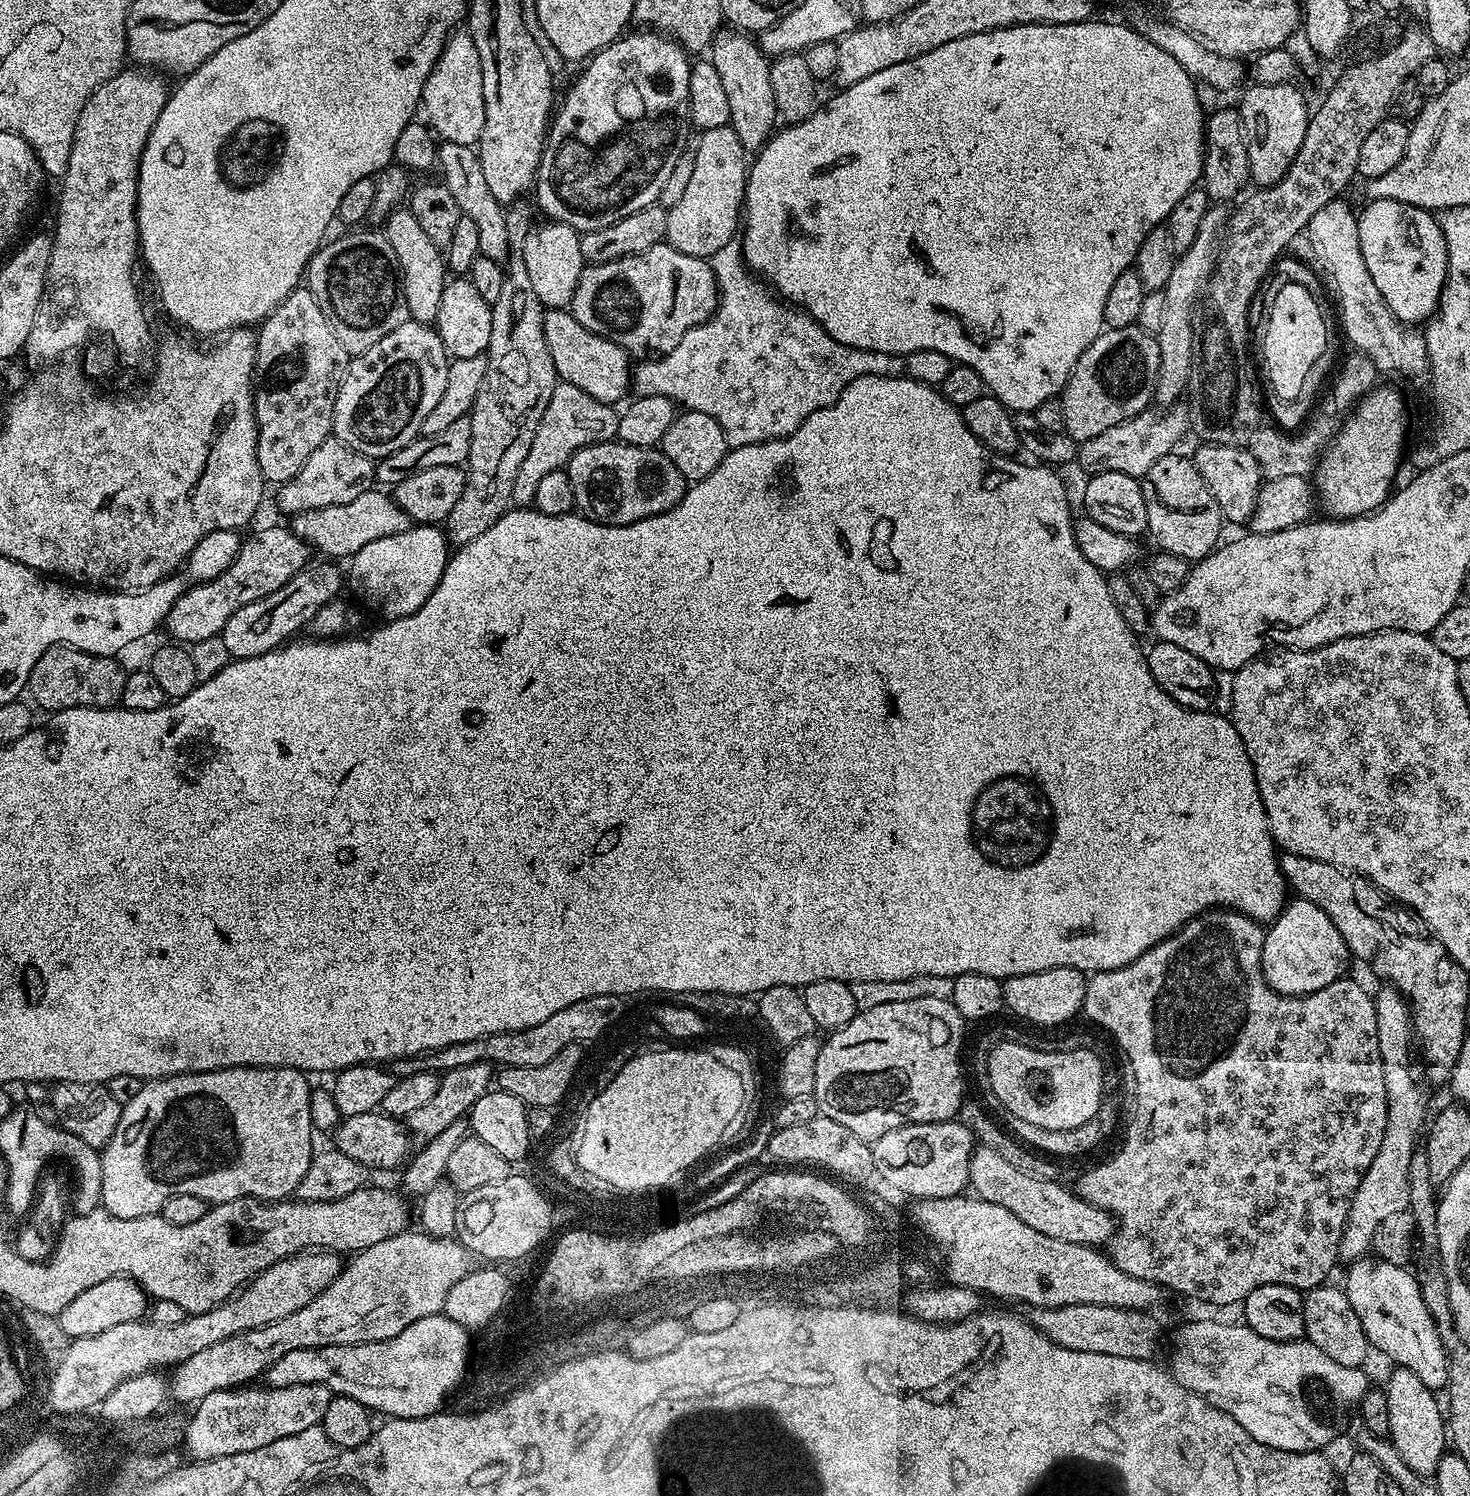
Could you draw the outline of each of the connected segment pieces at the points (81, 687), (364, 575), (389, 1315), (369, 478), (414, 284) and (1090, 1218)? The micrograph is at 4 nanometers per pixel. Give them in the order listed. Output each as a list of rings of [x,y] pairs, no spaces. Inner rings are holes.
[[[57,646],[38,658],[27,691],[32,692],[35,707],[45,708],[48,714],[71,708],[111,708],[122,701],[126,668],[120,662],[111,656],[95,656],[77,648]]]
[[[416,524],[390,538],[374,538],[351,558],[346,576],[352,579],[352,592],[364,604],[381,612],[388,620],[414,614],[434,594],[434,586],[442,578],[448,564],[450,545],[443,527]]]
[[[405,1230],[396,1236],[386,1238],[378,1242],[378,1246],[363,1248],[355,1253],[352,1260],[343,1265],[339,1274],[302,1310],[290,1314],[287,1318],[278,1318],[278,1322],[270,1322],[261,1328],[251,1328],[245,1332],[234,1334],[225,1340],[214,1342],[214,1346],[206,1346],[206,1350],[198,1350],[190,1358],[175,1365],[171,1369],[172,1380],[167,1381],[171,1399],[180,1404],[195,1406],[202,1398],[206,1398],[215,1392],[221,1392],[224,1388],[237,1387],[241,1382],[252,1382],[255,1378],[263,1377],[264,1372],[282,1354],[290,1354],[290,1350],[302,1350],[303,1348],[317,1348],[318,1346],[334,1346],[335,1344],[365,1344],[366,1342],[378,1342],[386,1338],[394,1338],[394,1334],[402,1334],[410,1322],[418,1322],[418,1318],[430,1318],[441,1315],[444,1311],[446,1294],[458,1278],[466,1278],[466,1274],[474,1267],[473,1253],[469,1252],[459,1239],[449,1237],[429,1236],[423,1230]]]
[[[329,438],[310,454],[310,458],[306,458],[306,466],[302,466],[294,478],[279,485],[276,504],[287,514],[318,510],[322,506],[342,506],[354,502],[358,494],[369,491],[373,480],[374,464],[369,457],[348,448],[338,439]]]
[[[398,206],[383,221],[382,231],[394,258],[400,267],[400,289],[406,298],[406,306],[411,319],[420,324],[435,325],[438,318],[438,305],[442,303],[442,290],[446,283],[446,265],[441,248],[430,242],[429,236],[422,231],[418,218],[414,218],[411,208]]]
[[[973,1147],[968,1182],[971,1191],[979,1199],[994,1202],[994,1206],[1003,1206],[1005,1210],[1010,1210],[1010,1214],[1015,1214],[1020,1221],[1026,1222],[1026,1226],[1047,1234],[1050,1238],[1075,1244],[1104,1246],[1116,1234],[1118,1225],[1109,1212],[1086,1202],[1071,1187],[1053,1180],[1034,1178],[1018,1170],[1018,1166],[1006,1162],[1002,1154],[989,1148]]]

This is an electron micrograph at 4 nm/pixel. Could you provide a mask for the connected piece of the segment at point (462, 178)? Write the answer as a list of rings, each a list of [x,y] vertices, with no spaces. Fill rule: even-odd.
[[[447,142],[439,145],[436,162],[438,165],[439,179],[454,194],[454,202],[458,202],[463,216],[470,218],[474,226],[478,226],[478,246],[480,255],[494,258],[501,262],[508,259],[508,231],[506,230],[506,208],[500,200],[490,194],[490,186],[486,186],[486,178],[482,174],[482,162],[479,151],[467,144],[450,144]]]

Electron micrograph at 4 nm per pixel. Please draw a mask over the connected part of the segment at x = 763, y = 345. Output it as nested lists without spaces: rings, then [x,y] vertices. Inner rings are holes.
[[[733,242],[722,246],[722,250],[718,250],[712,255],[710,263],[716,277],[722,278],[716,315],[710,317],[706,323],[694,326],[694,330],[687,332],[682,338],[682,342],[678,342],[678,346],[674,346],[674,350],[663,353],[659,358],[649,359],[652,360],[649,364],[640,364],[637,368],[635,365],[634,388],[641,396],[665,396],[677,405],[683,406],[689,412],[710,414],[710,418],[714,418],[714,422],[718,422],[718,426],[722,426],[729,449],[750,446],[758,442],[766,442],[767,440],[784,440],[790,434],[794,434],[794,430],[798,430],[798,426],[802,426],[802,422],[806,422],[806,418],[810,418],[810,414],[814,414],[818,410],[833,404],[842,394],[842,390],[846,390],[846,386],[850,386],[850,382],[854,382],[854,378],[862,378],[863,376],[895,376],[901,371],[902,364],[897,357],[888,356],[884,352],[846,346],[832,338],[823,325],[819,324],[813,316],[809,316],[807,312],[795,306],[789,306],[783,299],[777,298],[773,289],[767,283],[757,279],[750,271],[748,264],[744,260],[744,249],[739,243]]]

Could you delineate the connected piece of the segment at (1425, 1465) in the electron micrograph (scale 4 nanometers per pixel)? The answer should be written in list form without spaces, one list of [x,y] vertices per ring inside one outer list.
[[[1396,1366],[1388,1376],[1388,1386],[1383,1389],[1389,1406],[1390,1428],[1388,1436],[1392,1445],[1402,1454],[1406,1466],[1419,1476],[1428,1478],[1435,1473],[1438,1462],[1446,1455],[1446,1416],[1442,1404],[1436,1401],[1437,1393],[1414,1374],[1414,1370]]]

